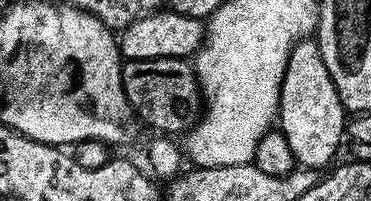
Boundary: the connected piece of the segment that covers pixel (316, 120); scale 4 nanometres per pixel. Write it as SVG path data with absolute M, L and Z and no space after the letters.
M318 40L295 42L281 83L277 125L293 150L296 166L326 170L336 160L334 157L339 144L345 141L348 120L348 114L337 95L337 87L333 87L333 79L329 79L325 59L321 59Z

